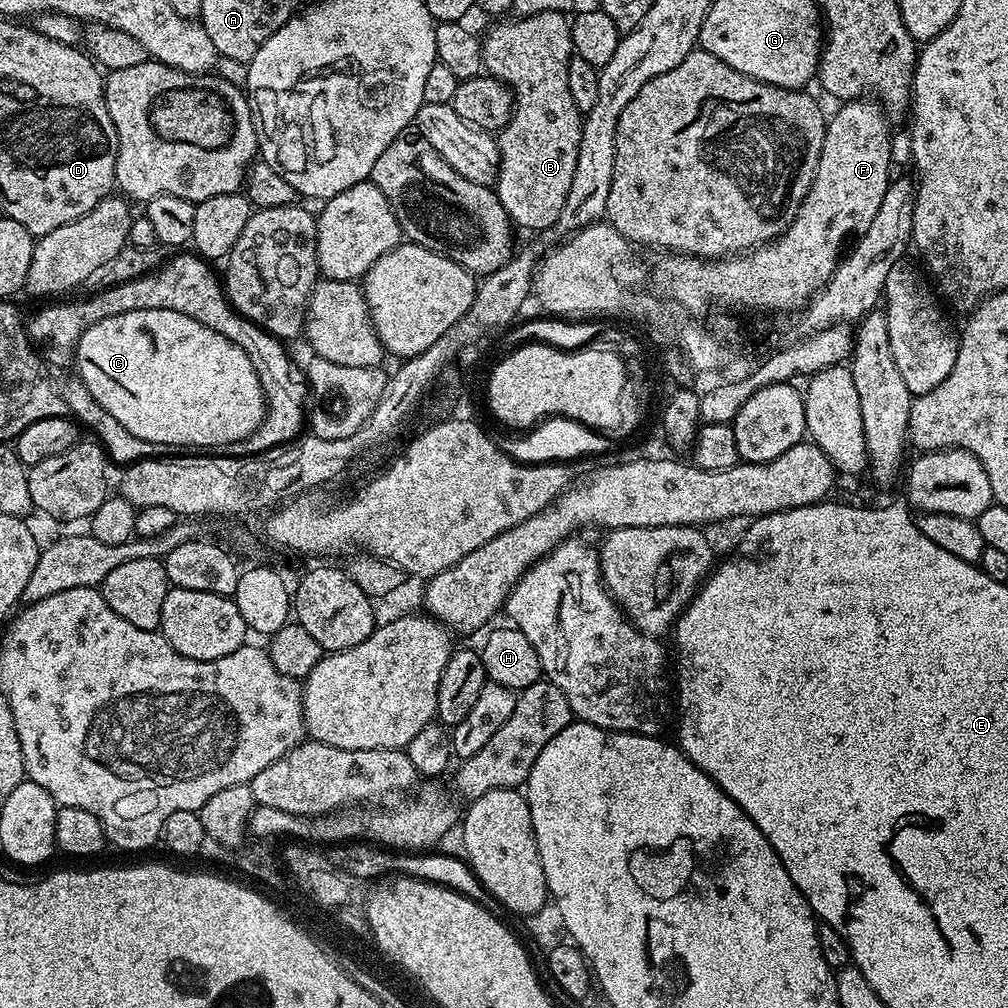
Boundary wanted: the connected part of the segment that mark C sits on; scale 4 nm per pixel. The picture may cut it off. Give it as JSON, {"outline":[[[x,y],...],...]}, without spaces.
{"outline":[[[147,308],[146,310],[130,310],[126,314],[117,314],[110,318],[105,318],[100,322],[94,322],[84,333],[81,334],[77,342],[74,369],[80,375],[83,391],[94,394],[94,402],[102,406],[134,438],[146,438],[146,442],[158,442],[175,446],[175,444],[185,444],[188,450],[224,450],[229,444],[245,440],[264,420],[266,411],[266,401],[264,398],[264,385],[262,376],[256,373],[253,357],[247,356],[242,349],[234,342],[230,342],[222,334],[210,330],[210,326],[202,326],[202,322],[194,322],[194,318],[186,318],[186,314],[178,314],[178,310],[158,310],[157,308]]]}

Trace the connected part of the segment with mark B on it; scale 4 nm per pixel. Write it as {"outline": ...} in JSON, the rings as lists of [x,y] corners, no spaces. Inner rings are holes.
{"outline":[[[562,12],[504,18],[482,36],[483,71],[501,80],[512,91],[512,117],[498,133],[500,172],[494,191],[517,229],[533,228],[536,234],[558,222],[574,166],[582,113],[570,98],[566,70],[573,58],[572,25]]]}

